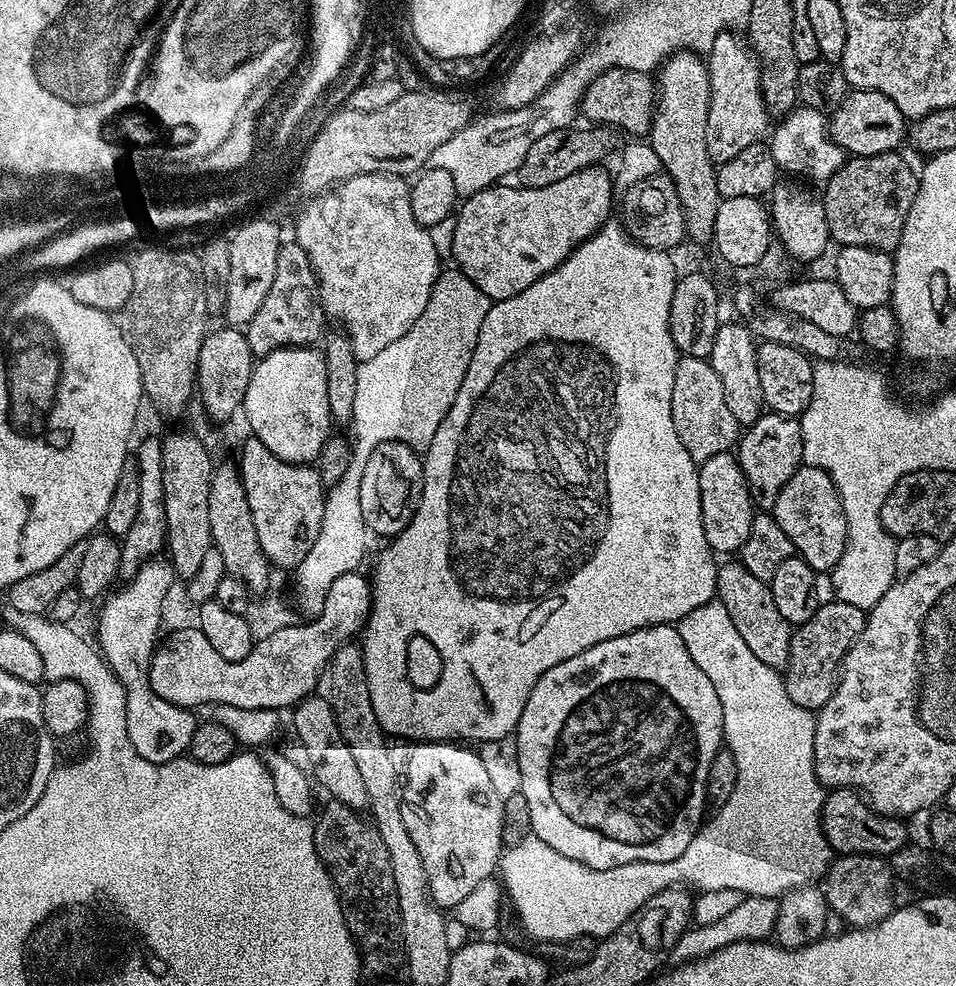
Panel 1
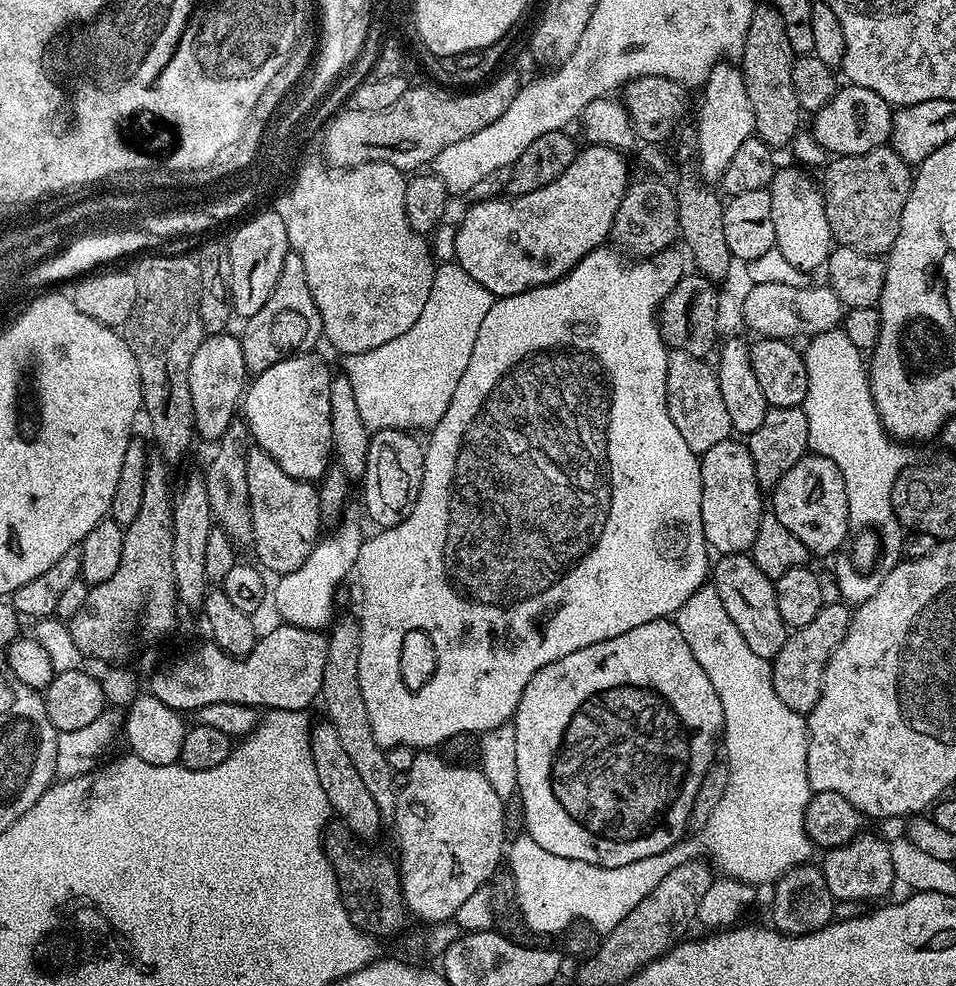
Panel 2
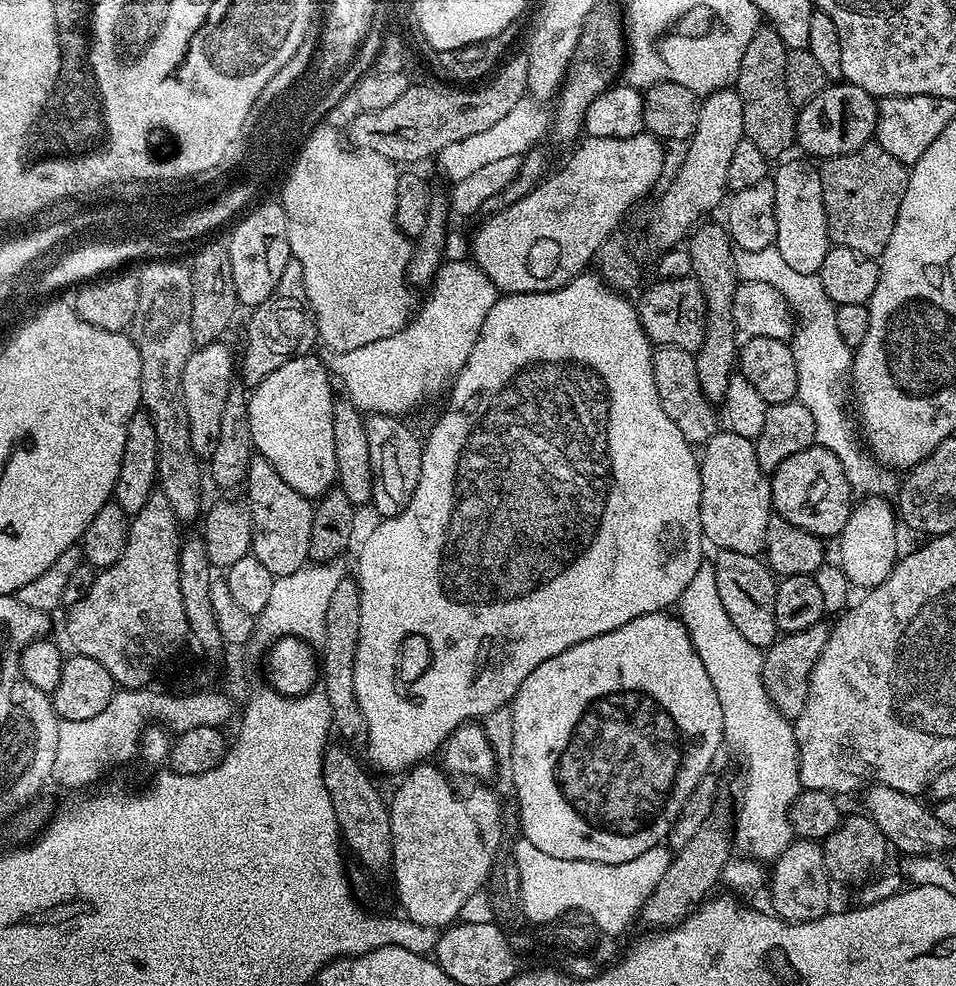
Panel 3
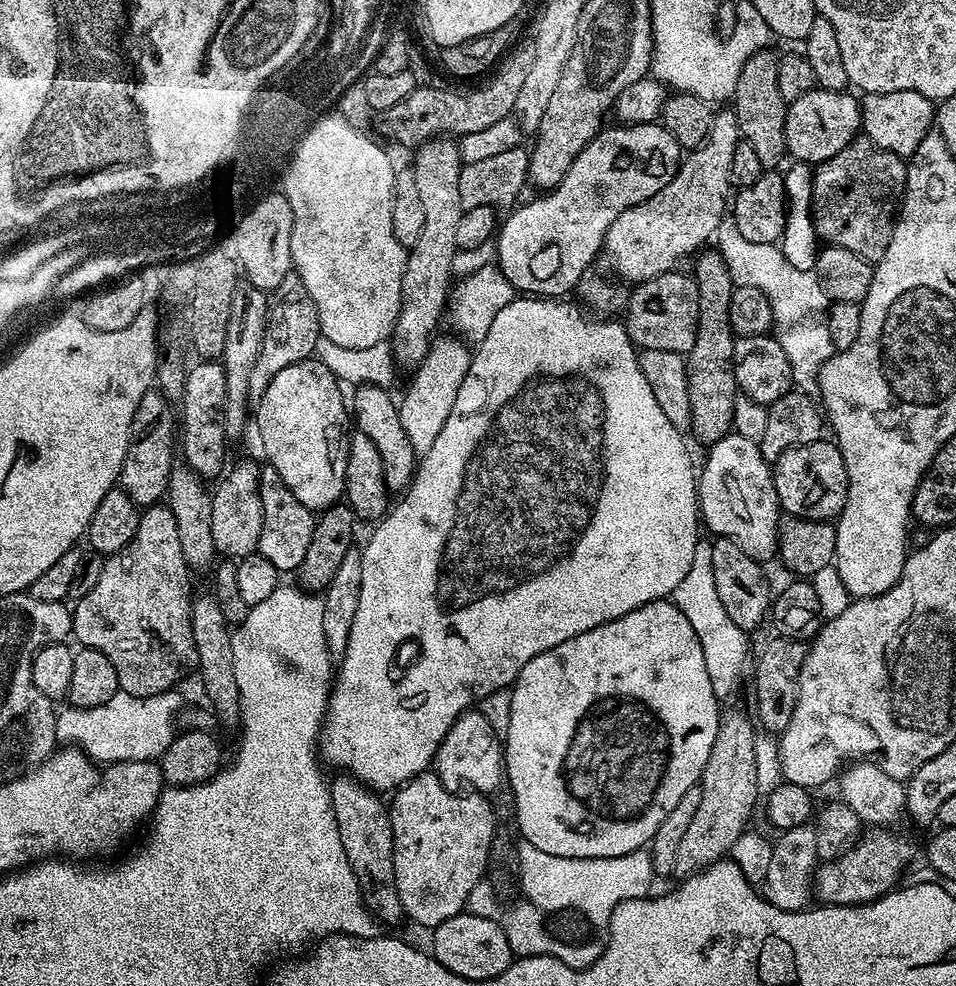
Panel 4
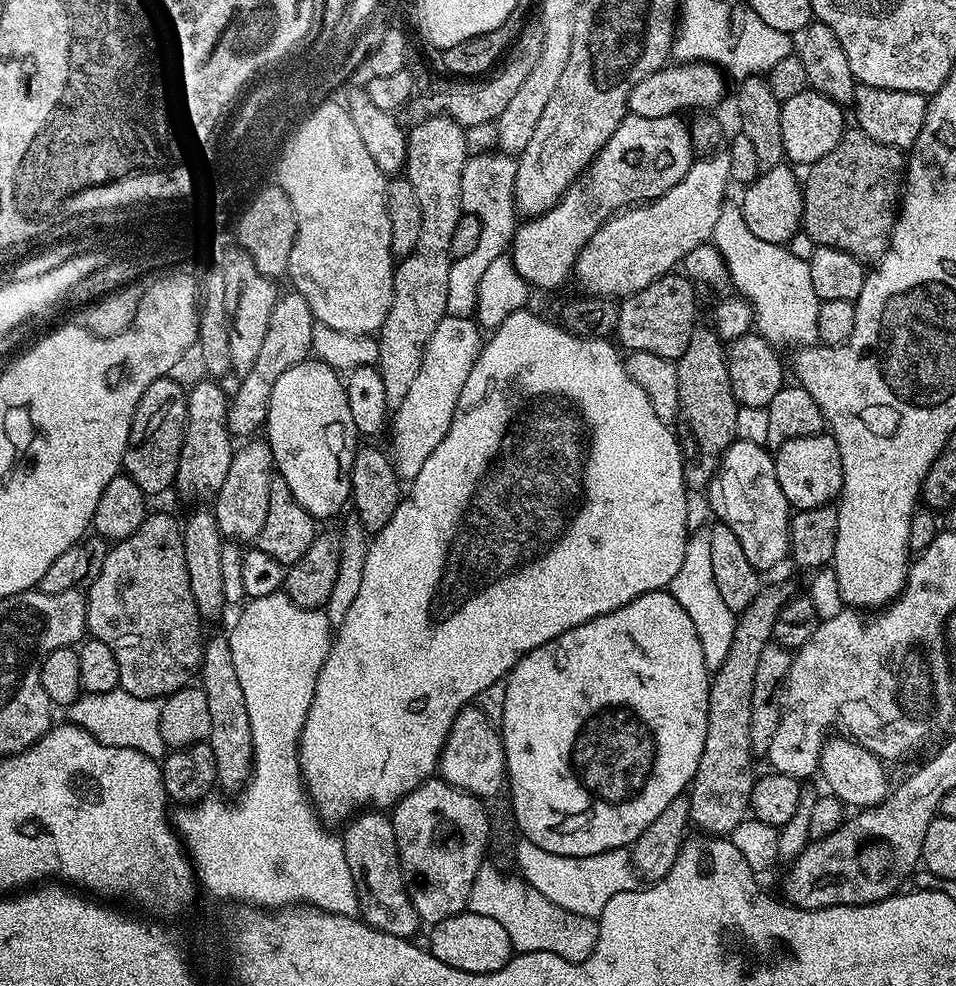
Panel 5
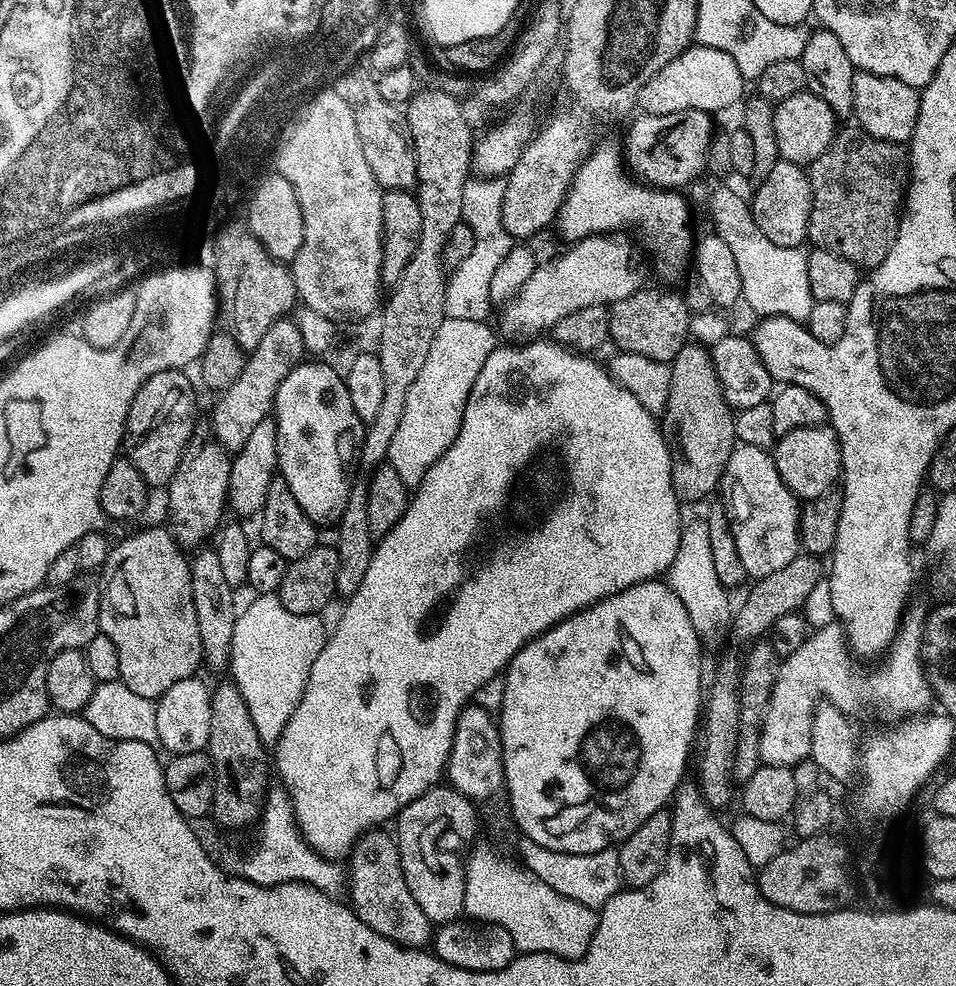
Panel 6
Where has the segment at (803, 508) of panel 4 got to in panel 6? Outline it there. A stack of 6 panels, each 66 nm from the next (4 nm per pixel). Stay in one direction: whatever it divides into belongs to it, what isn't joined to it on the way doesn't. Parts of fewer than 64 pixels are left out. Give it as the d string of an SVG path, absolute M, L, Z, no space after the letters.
M827 423L790 430L777 439L771 454L772 461L778 466L778 474L782 474L782 482L786 482L801 501L811 502L825 496L837 487L841 479L840 440Z

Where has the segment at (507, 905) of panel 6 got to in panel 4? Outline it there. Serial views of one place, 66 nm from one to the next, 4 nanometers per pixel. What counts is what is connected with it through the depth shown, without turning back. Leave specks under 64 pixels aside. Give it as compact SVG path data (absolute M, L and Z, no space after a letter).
M481 882L478 886L474 886L474 890L470 890L470 898L468 899L466 908L469 913L478 915L479 918L486 918L499 921L501 927L504 928L506 938L509 939L510 950L513 957L521 956L556 956L562 962L566 962L566 966L571 968L588 968L600 957L602 951L601 945L596 944L567 944L564 940L559 940L554 933L548 929L545 913L539 908L535 908L533 904L527 902L519 902L513 908L503 908L501 897L496 895L492 885L487 882Z

